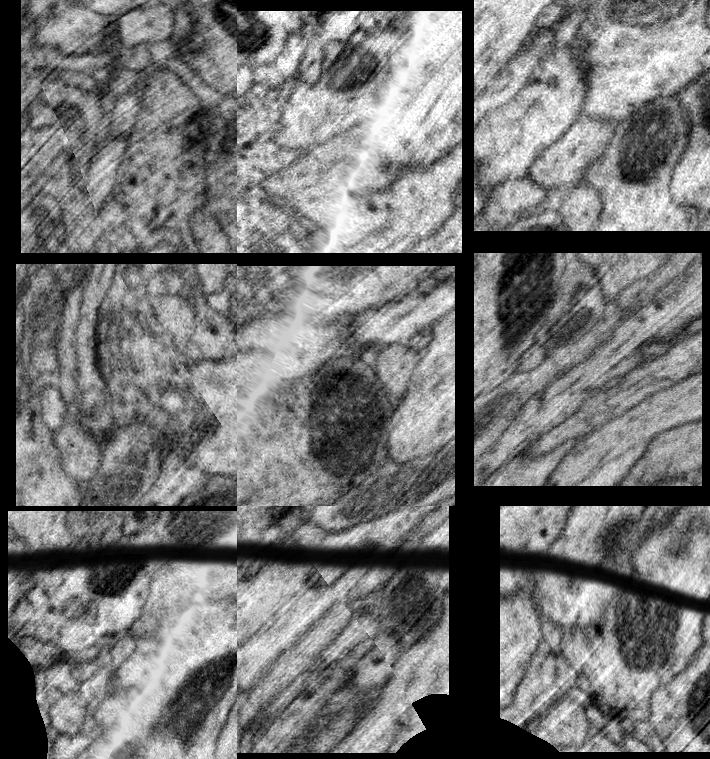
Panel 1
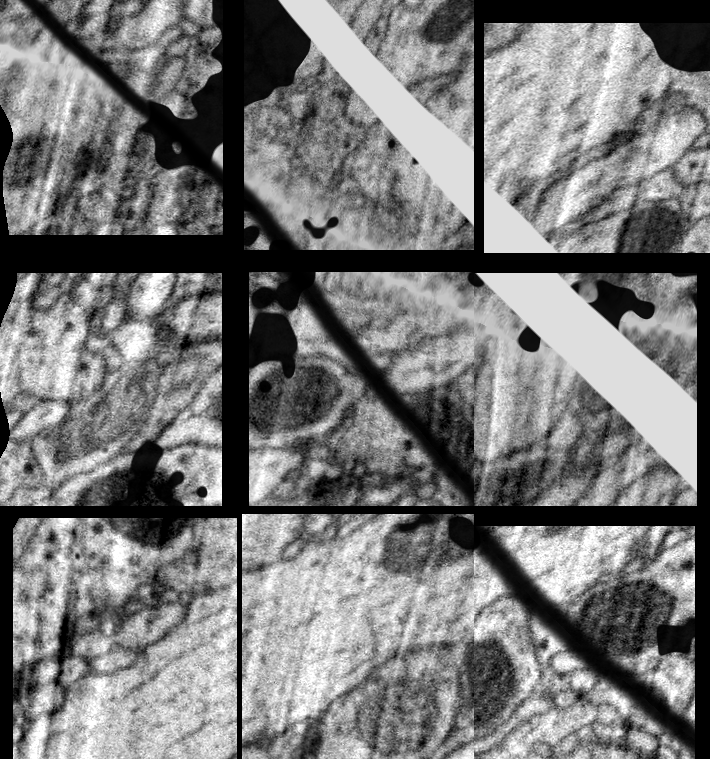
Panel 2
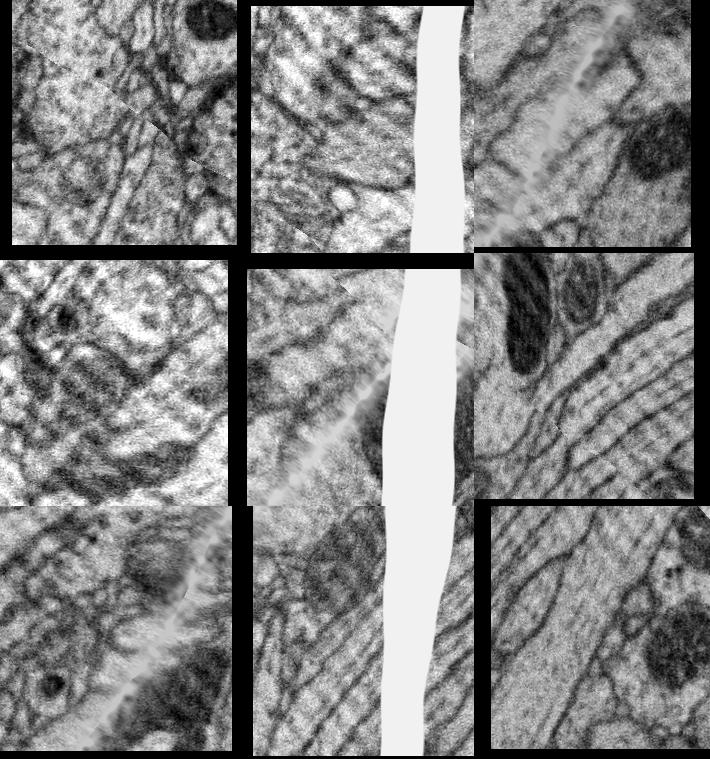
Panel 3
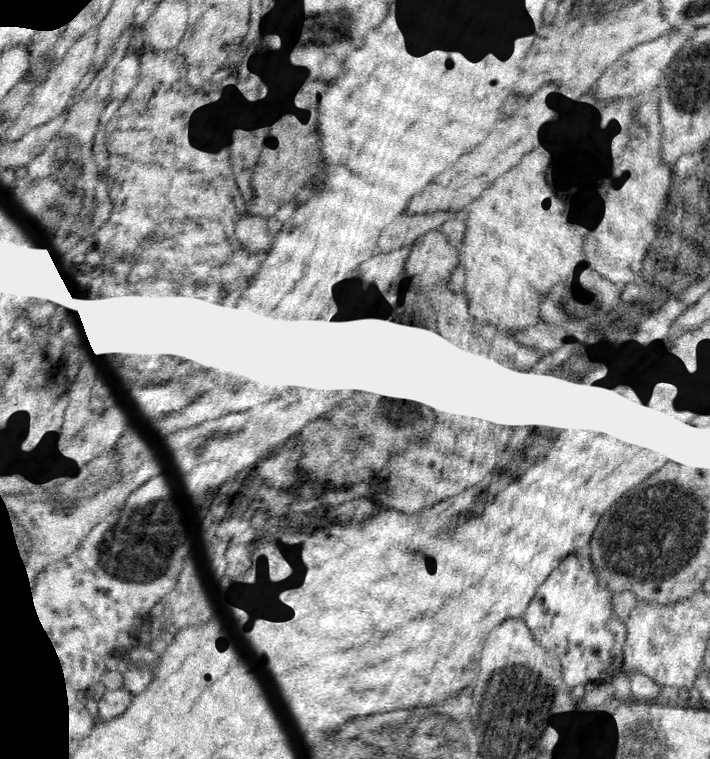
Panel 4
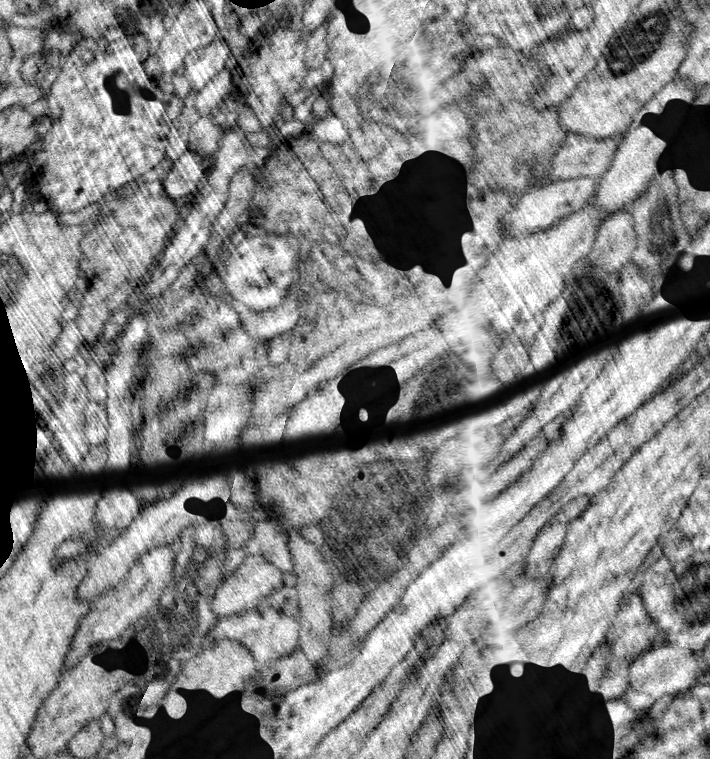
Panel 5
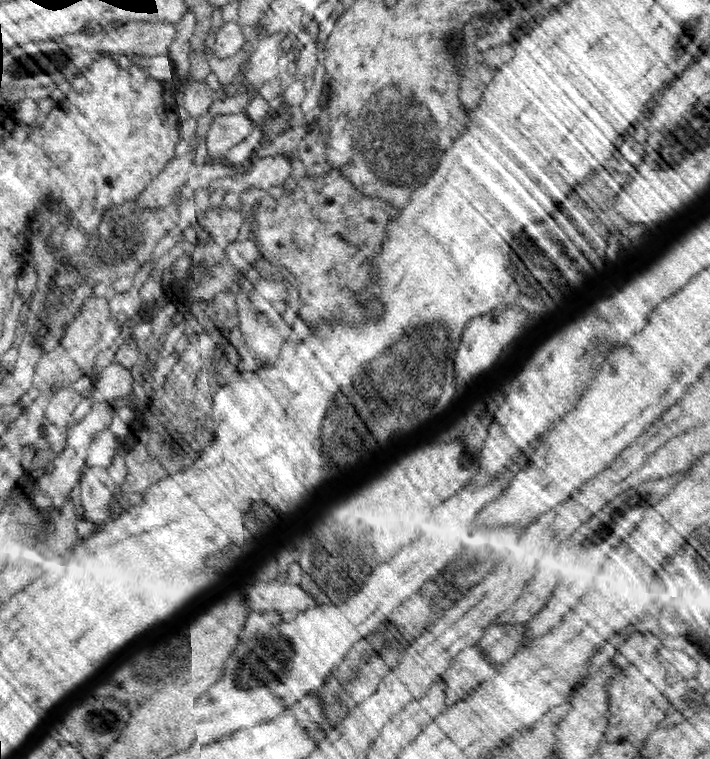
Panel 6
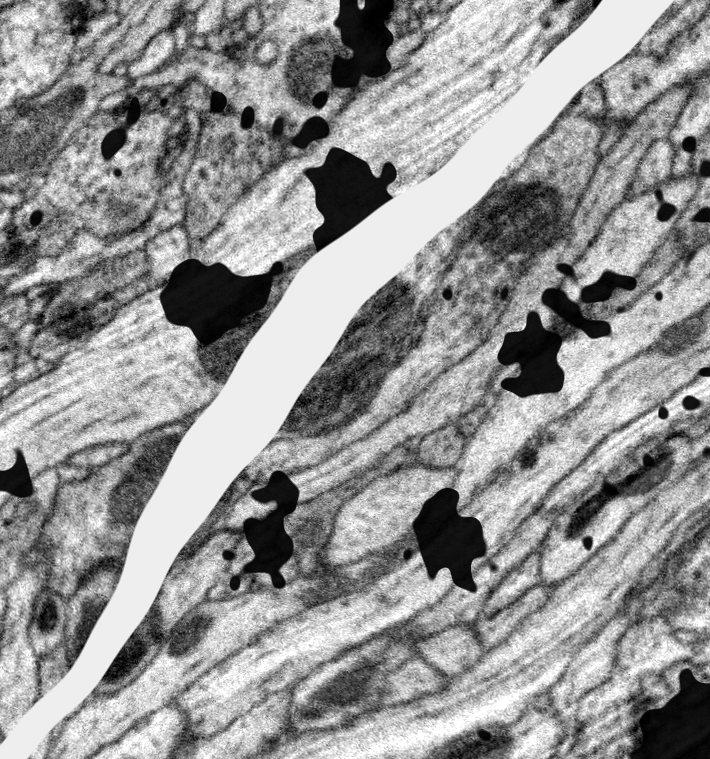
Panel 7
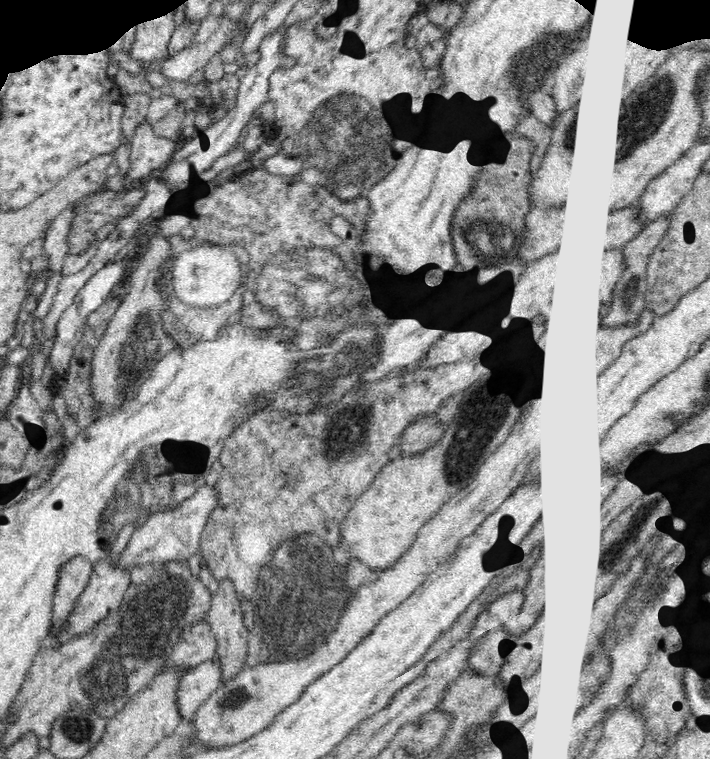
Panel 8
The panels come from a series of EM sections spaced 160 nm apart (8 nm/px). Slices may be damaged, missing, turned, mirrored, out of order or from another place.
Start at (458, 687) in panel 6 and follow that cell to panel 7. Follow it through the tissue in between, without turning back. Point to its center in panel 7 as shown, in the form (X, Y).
(446, 655)

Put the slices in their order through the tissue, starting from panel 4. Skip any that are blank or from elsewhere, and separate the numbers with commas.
4, 2, 1, 3, 5, 8, 6, 7

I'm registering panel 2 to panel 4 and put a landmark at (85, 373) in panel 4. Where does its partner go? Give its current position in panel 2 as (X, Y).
(105, 308)

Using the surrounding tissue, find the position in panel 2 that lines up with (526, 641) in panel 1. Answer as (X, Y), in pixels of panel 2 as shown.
(545, 694)

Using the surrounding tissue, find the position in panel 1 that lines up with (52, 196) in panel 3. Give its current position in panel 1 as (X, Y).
(56, 185)

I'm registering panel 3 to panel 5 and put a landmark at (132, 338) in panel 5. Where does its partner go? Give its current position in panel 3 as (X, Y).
(63, 320)

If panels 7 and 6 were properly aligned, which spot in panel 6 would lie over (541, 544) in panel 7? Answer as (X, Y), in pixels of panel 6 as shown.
(554, 551)

